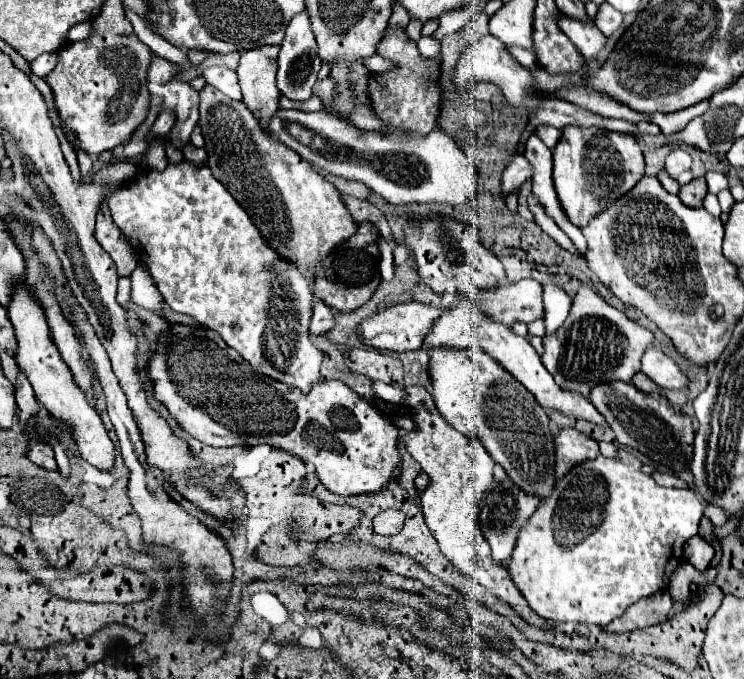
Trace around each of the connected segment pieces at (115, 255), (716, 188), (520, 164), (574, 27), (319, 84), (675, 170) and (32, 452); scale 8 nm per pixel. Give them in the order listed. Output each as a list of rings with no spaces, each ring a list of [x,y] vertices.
[[[103,206],[97,216],[95,240],[105,248],[105,252],[117,264],[119,276],[129,276],[139,266],[139,260],[135,258],[129,240],[123,236],[123,232],[119,232],[115,222],[111,220],[111,212],[107,210],[107,206]]]
[[[707,172],[705,180],[709,184],[711,194],[719,194],[723,188],[727,188],[727,176],[721,172]]]
[[[515,156],[513,162],[503,170],[501,196],[507,198],[509,194],[517,192],[527,178],[531,178],[531,166],[529,166],[527,158],[525,156]]]
[[[559,16],[557,26],[561,28],[563,34],[575,44],[575,48],[585,56],[585,58],[595,58],[597,52],[605,46],[605,36],[595,28],[593,22],[583,22],[583,20],[573,20],[569,16]]]
[[[325,78],[325,80],[317,80],[315,82],[315,94],[319,94],[325,102],[325,112],[329,112],[329,106],[331,106],[331,100],[333,100],[333,94],[335,94],[335,84],[331,78]]]
[[[673,150],[669,156],[667,156],[667,162],[665,162],[665,172],[677,180],[677,176],[685,170],[691,168],[691,156],[685,152],[685,150]]]
[[[31,440],[29,442],[31,446],[29,446],[29,452],[27,452],[27,456],[29,456],[29,460],[33,462],[33,464],[37,464],[37,466],[41,466],[41,468],[45,468],[45,470],[55,470],[57,468],[57,462],[55,462],[55,456],[53,456],[53,448],[49,446],[49,444],[43,444],[41,440]]]

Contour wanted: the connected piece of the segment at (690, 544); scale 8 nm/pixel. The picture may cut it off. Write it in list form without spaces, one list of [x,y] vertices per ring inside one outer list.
[[[698,534],[685,544],[685,560],[693,564],[699,572],[705,572],[713,558],[713,547]]]

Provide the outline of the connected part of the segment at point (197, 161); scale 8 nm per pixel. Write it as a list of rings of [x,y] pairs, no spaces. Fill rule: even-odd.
[[[192,144],[185,146],[182,150],[185,160],[194,163],[196,166],[202,166],[207,163],[207,153],[204,148],[196,148]]]

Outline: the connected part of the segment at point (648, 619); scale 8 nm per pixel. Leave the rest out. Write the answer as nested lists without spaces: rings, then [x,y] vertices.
[[[667,590],[663,592],[655,592],[635,604],[631,604],[631,608],[627,608],[627,612],[621,618],[615,618],[611,624],[603,626],[603,630],[607,634],[627,634],[639,628],[647,628],[647,626],[655,626],[655,624],[663,624],[669,620],[673,608],[673,600],[669,596]]]

